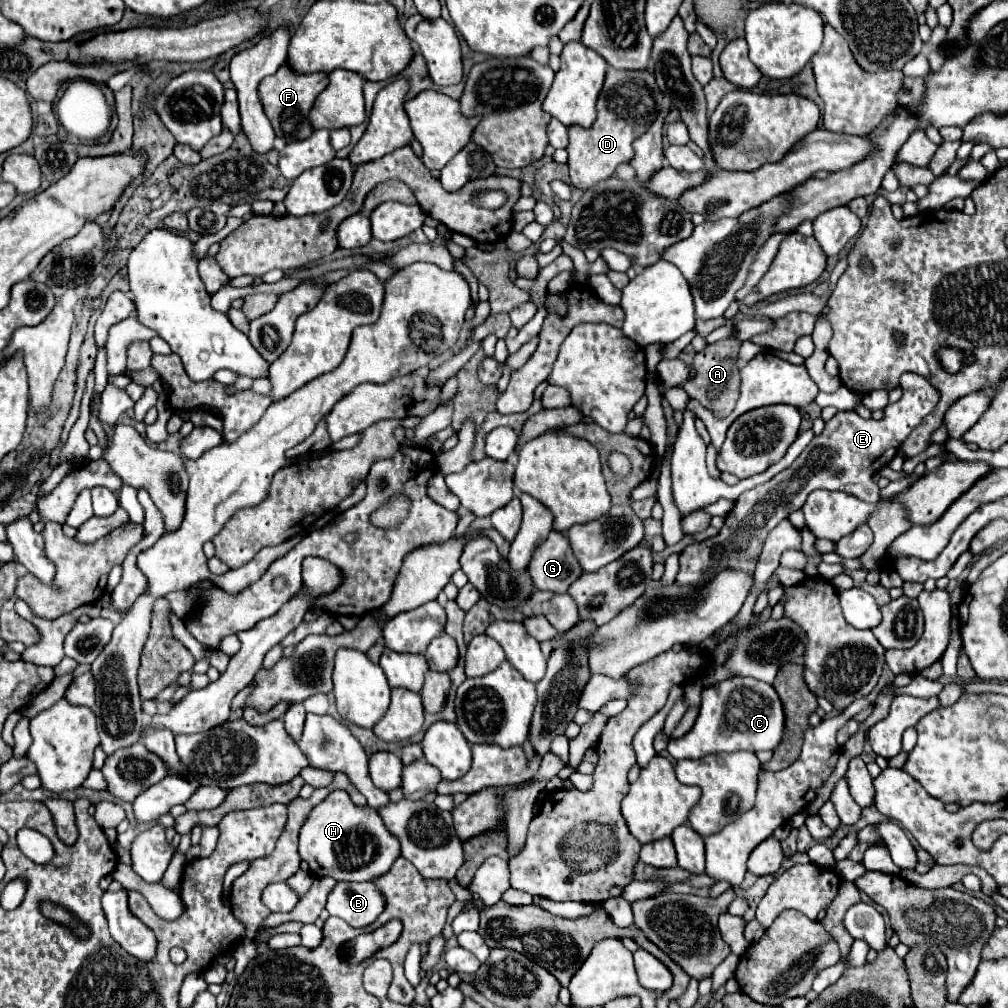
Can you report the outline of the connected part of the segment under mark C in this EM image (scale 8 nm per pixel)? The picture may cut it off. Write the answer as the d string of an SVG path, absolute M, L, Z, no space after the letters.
M732 677L702 691L702 705L694 727L680 739L668 741L674 759L700 759L722 751L766 751L776 749L786 727L786 715L776 689L752 677Z

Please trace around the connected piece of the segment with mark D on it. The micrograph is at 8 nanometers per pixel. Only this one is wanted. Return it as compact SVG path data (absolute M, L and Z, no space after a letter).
M608 67L606 81L596 103L598 117L594 125L588 129L580 125L568 127L570 143L566 151L568 151L568 167L570 167L572 185L586 191L598 181L612 177L614 169L620 163L630 161L634 155L632 141L644 135L650 123L656 121L656 115L660 113L660 99L662 99L662 91L656 85L656 77L652 69L626 71L626 69Z

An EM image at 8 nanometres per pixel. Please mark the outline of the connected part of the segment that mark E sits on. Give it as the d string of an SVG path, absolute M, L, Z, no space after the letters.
M918 373L902 375L902 391L904 393L900 401L888 403L884 407L884 417L880 421L862 419L856 411L838 411L826 423L824 431L810 441L810 445L798 455L798 459L788 469L780 471L770 481L756 485L750 491L744 491L736 499L734 513L728 513L726 525L716 537L710 537L702 543L692 543L682 551L680 573L676 577L676 583L706 585L718 575L718 571L724 569L744 571L752 575L758 563L756 557L762 551L766 535L792 511L802 507L806 497L814 489L846 491L850 495L858 495L868 503L876 503L880 499L878 485L870 477L892 461L904 439L912 433L912 429L922 423L928 413L934 411L940 401L940 391Z

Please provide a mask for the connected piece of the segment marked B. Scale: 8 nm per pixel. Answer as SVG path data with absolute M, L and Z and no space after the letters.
M338 881L328 895L326 911L344 919L352 927L366 927L384 909L384 897L374 883Z

